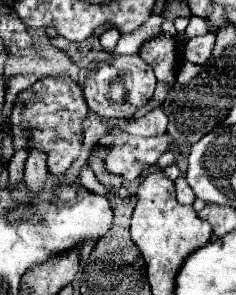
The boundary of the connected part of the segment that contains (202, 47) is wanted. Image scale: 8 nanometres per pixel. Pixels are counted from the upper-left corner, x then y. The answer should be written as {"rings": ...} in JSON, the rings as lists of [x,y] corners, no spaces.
{"rings":[[[207,32],[205,36],[197,36],[197,38],[189,38],[187,46],[185,46],[185,60],[191,64],[205,64],[211,56],[215,44],[215,34]]]}

